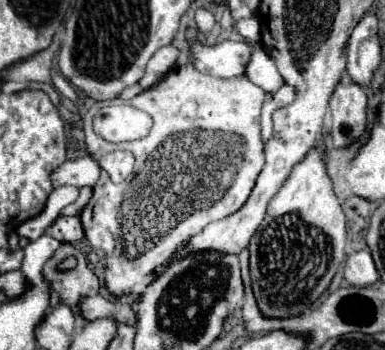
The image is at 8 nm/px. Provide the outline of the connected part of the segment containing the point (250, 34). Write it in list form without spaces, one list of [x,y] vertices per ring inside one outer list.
[[[255,17],[251,19],[241,19],[237,23],[233,23],[233,27],[247,39],[247,41],[259,41],[261,35],[259,35],[259,21]]]

